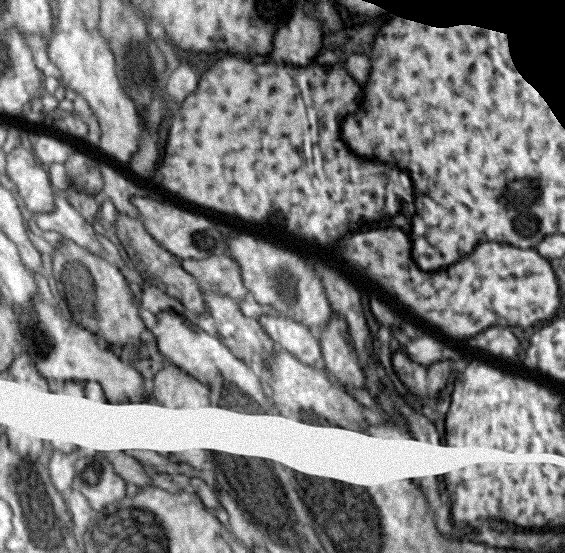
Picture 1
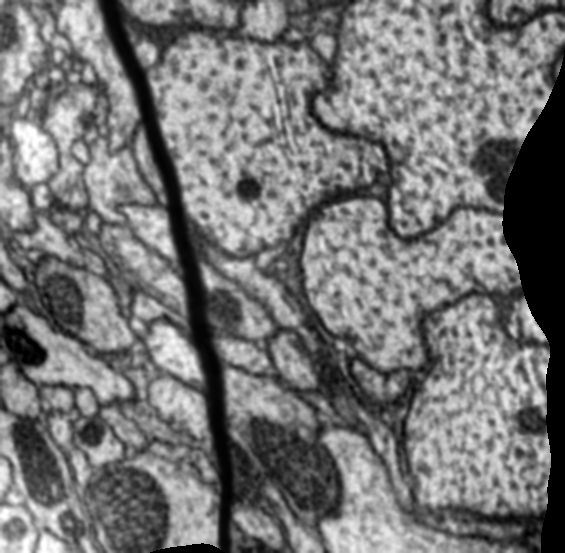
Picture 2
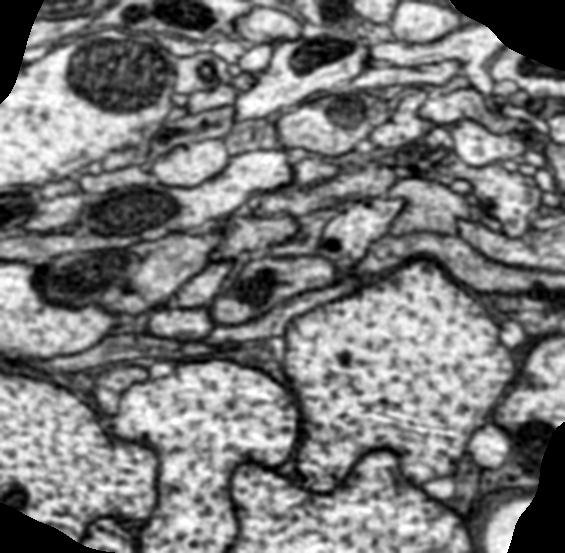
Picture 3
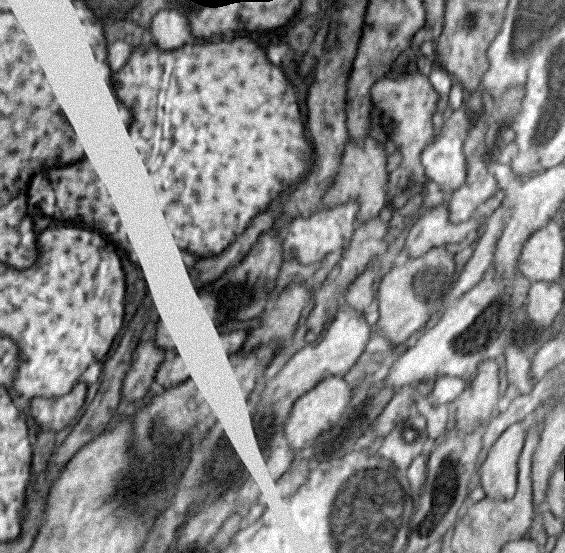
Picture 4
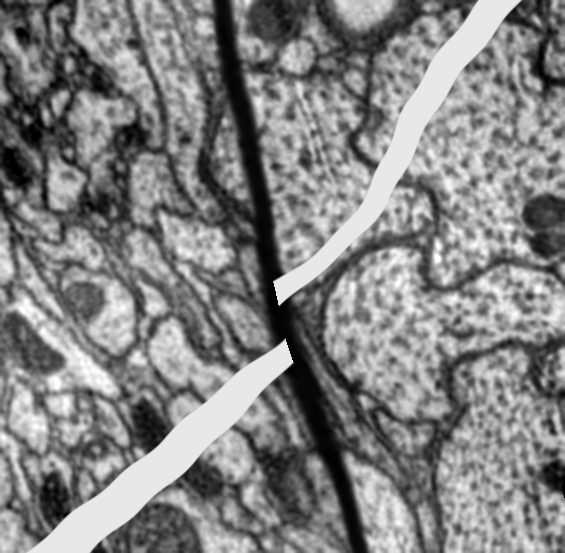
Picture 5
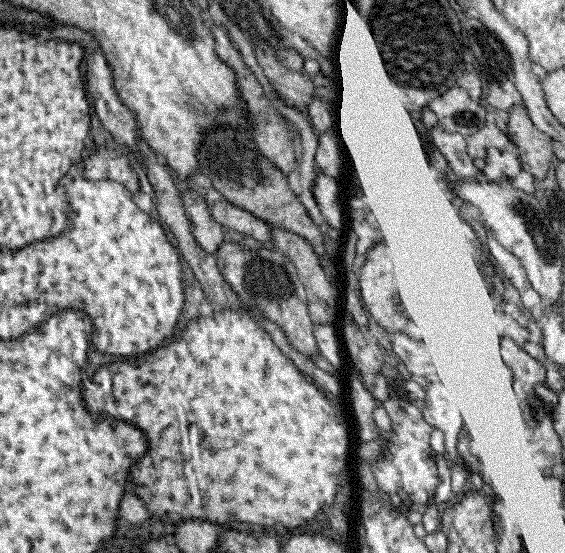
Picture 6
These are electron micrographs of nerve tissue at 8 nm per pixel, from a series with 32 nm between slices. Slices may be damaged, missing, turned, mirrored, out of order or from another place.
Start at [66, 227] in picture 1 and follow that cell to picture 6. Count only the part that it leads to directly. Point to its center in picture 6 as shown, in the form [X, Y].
[420, 356]

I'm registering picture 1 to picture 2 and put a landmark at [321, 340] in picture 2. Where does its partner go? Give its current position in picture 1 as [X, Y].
[367, 329]

